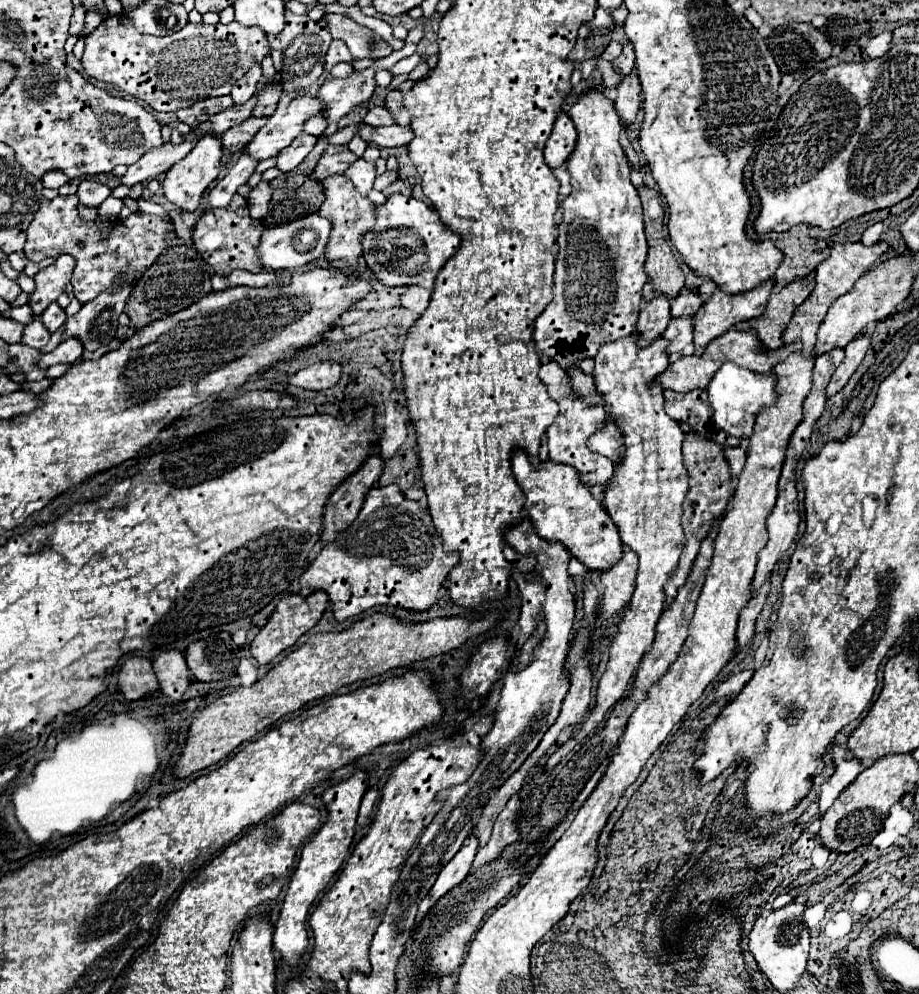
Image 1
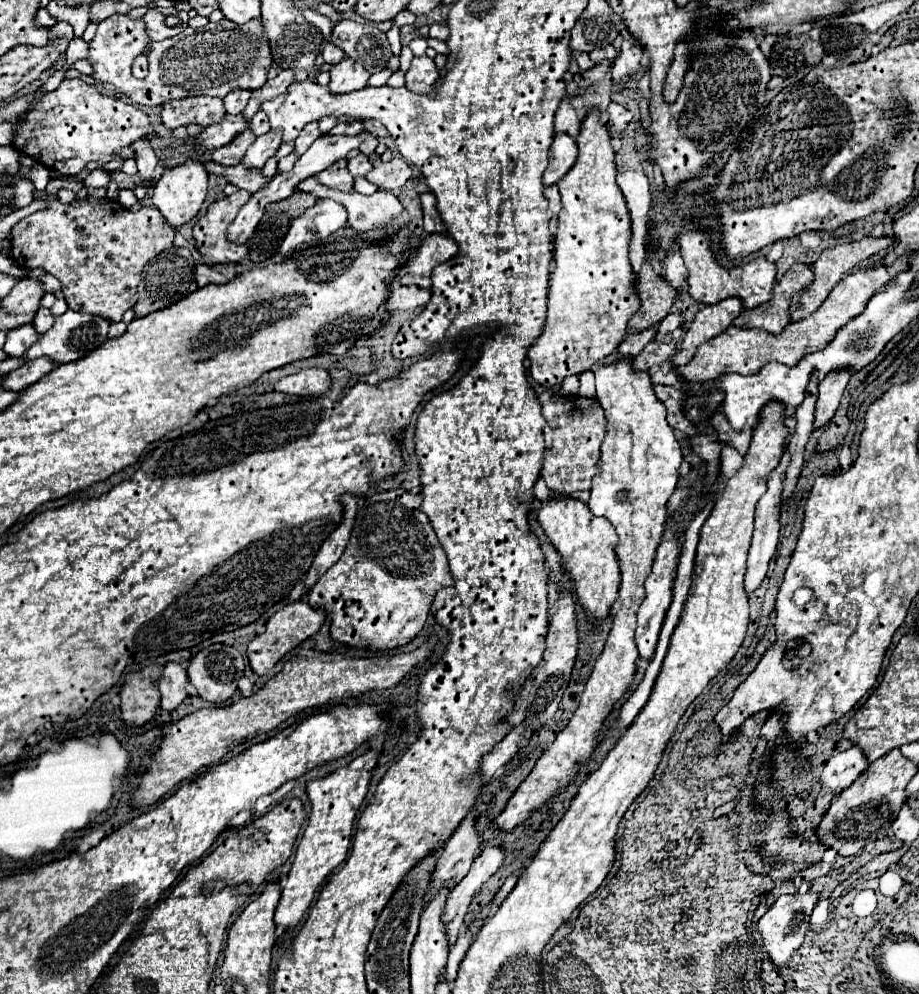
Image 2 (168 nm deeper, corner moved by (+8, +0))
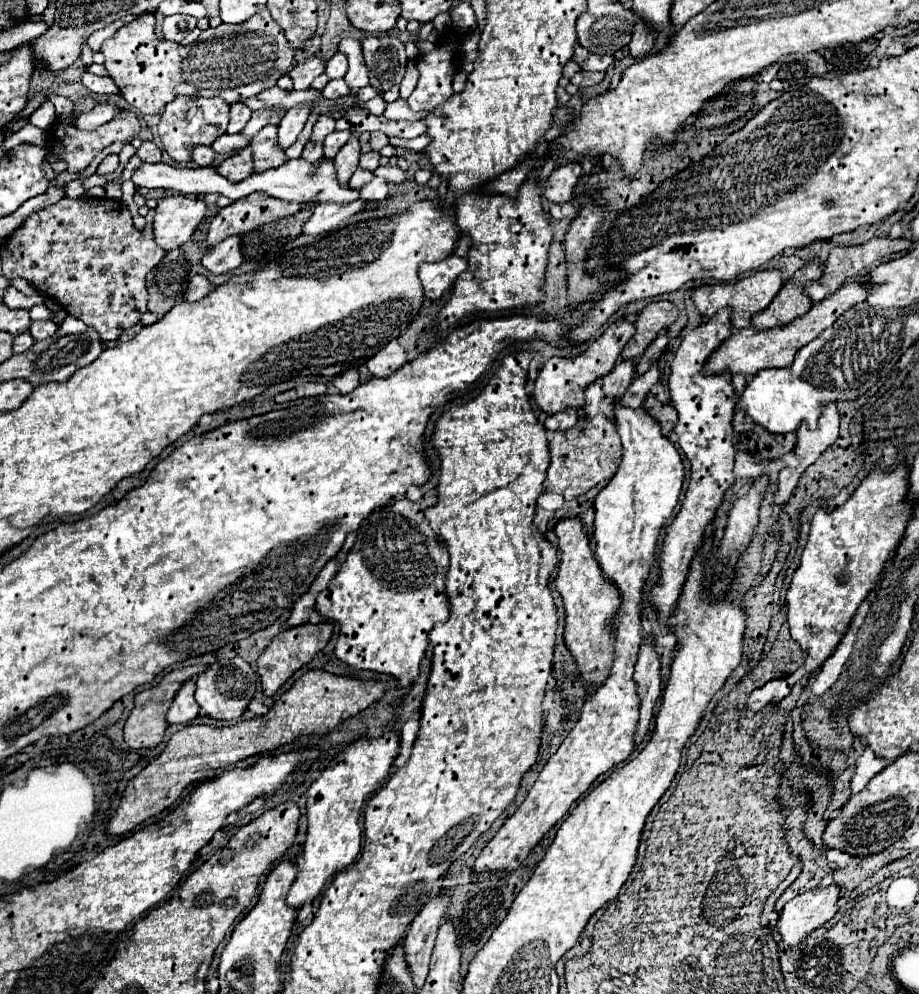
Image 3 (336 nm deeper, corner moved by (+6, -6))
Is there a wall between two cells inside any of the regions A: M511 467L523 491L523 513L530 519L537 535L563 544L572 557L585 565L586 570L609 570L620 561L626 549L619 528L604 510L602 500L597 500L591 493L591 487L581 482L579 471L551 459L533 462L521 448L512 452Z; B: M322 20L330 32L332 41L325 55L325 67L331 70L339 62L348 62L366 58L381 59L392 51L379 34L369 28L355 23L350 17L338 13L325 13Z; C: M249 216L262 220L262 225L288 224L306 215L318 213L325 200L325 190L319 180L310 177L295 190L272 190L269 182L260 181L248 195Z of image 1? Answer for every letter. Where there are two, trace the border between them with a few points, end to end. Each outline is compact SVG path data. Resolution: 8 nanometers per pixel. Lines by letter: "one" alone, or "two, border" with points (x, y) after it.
A: one
B: two, border (332, 39), (338, 38), (342, 40), (353, 60)
C: two, border (274, 190), (269, 200), (269, 210), (262, 220)

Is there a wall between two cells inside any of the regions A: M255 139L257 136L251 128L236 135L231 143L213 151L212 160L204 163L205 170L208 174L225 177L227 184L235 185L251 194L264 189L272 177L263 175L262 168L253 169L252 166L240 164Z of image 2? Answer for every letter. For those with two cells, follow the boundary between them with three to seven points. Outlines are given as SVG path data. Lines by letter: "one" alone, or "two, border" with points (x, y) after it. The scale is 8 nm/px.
A: two, border (212, 159), (214, 162), (223, 165), (239, 164)

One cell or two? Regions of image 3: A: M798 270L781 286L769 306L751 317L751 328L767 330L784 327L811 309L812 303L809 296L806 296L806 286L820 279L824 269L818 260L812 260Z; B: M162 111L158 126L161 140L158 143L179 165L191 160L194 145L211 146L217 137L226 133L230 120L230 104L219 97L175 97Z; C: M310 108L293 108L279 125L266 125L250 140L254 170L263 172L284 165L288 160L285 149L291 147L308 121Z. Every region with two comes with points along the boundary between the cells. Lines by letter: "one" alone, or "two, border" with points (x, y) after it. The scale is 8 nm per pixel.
A: one
B: one
C: two, border (278, 126), (276, 144), (284, 151)

